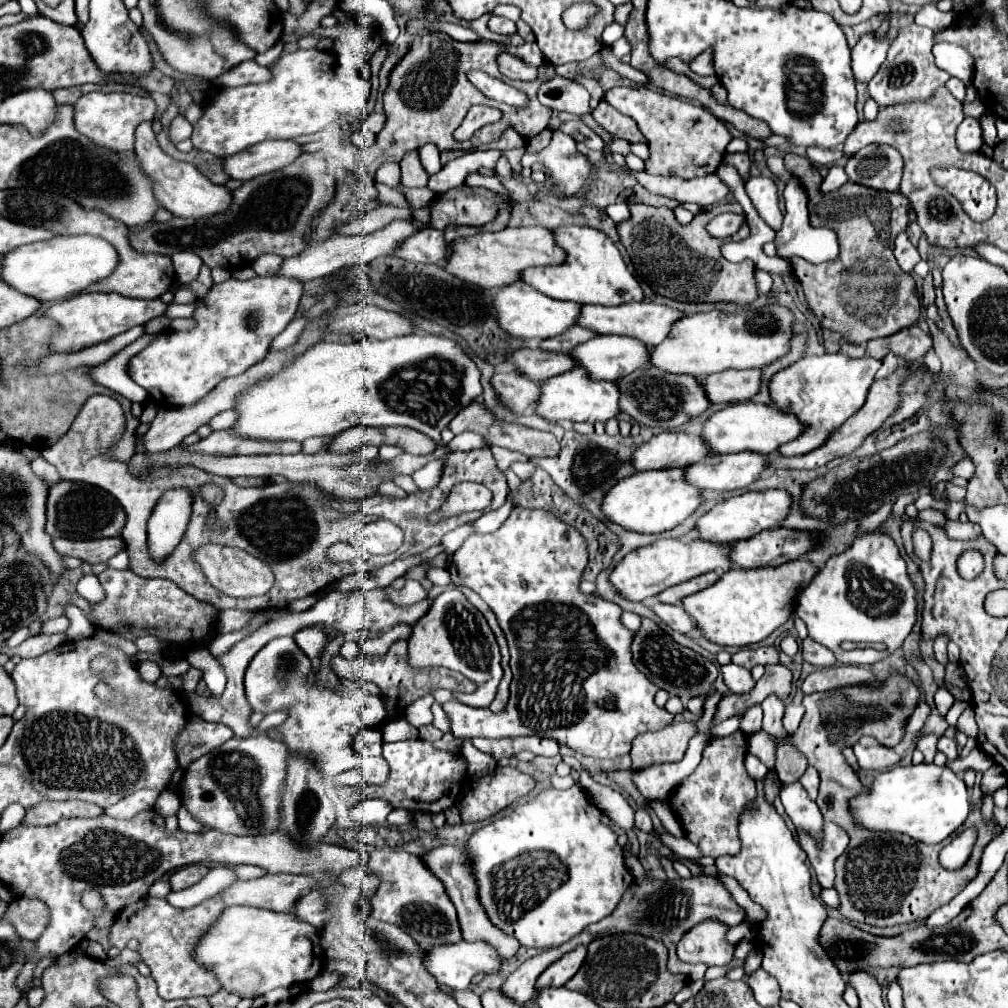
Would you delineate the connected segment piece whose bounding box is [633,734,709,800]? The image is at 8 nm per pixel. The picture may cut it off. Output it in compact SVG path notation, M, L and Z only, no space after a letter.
M697 734L691 738L689 748L685 752L685 758L675 764L655 764L645 770L635 770L633 780L639 788L639 792L647 800L663 800L667 798L701 762L701 754L705 744L709 742L709 736Z

